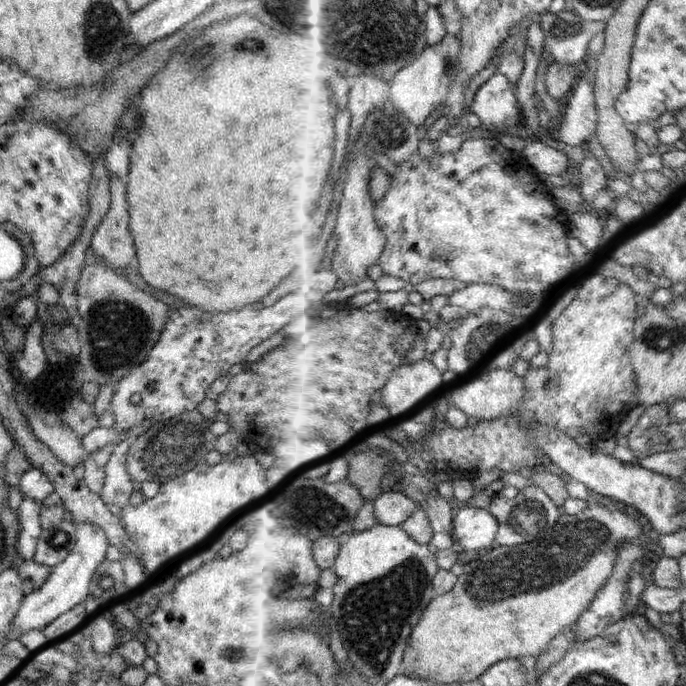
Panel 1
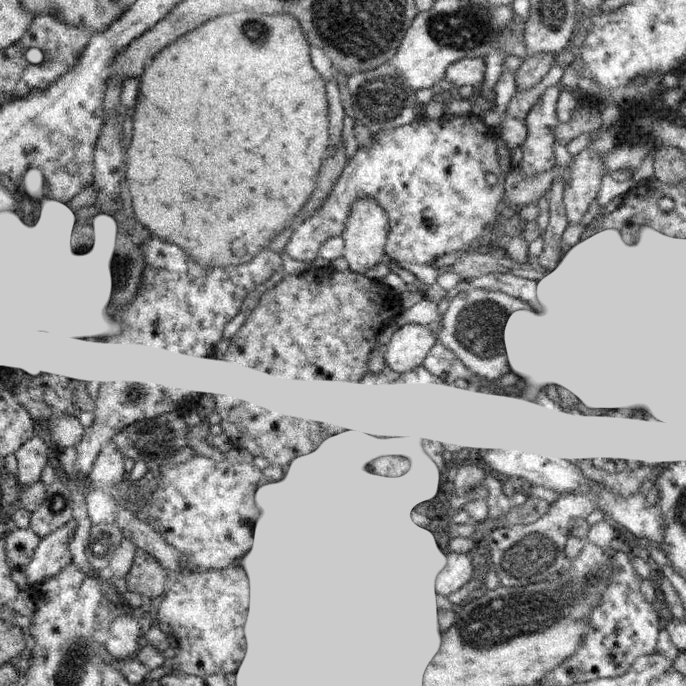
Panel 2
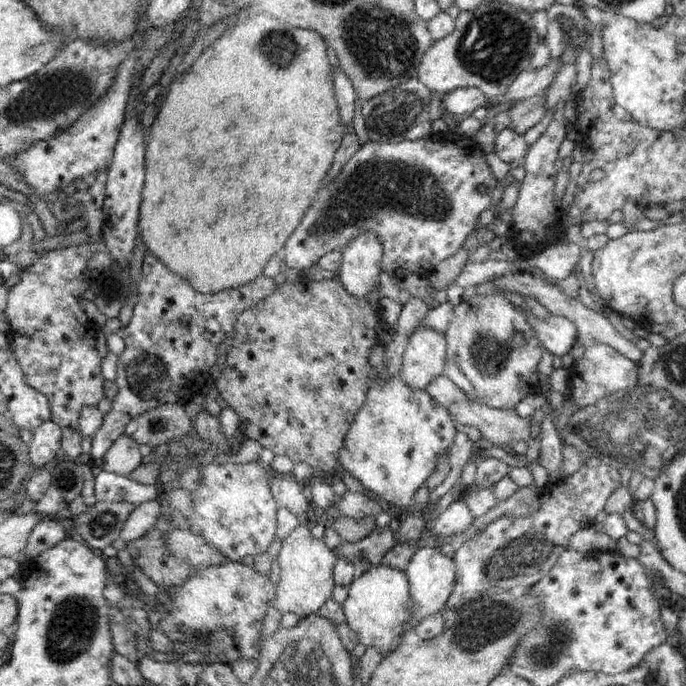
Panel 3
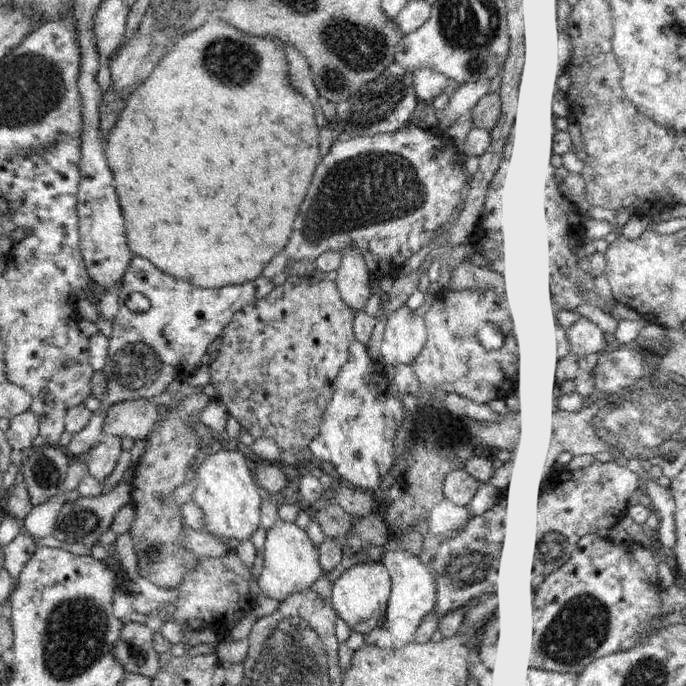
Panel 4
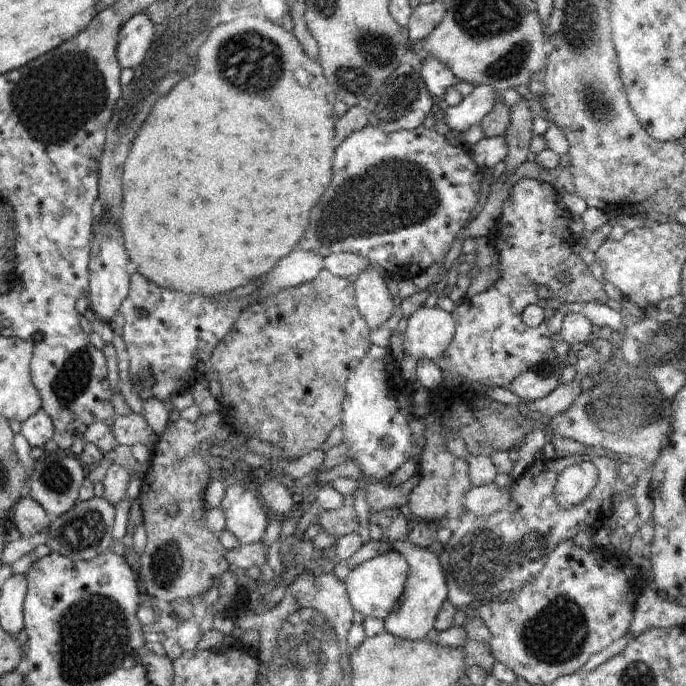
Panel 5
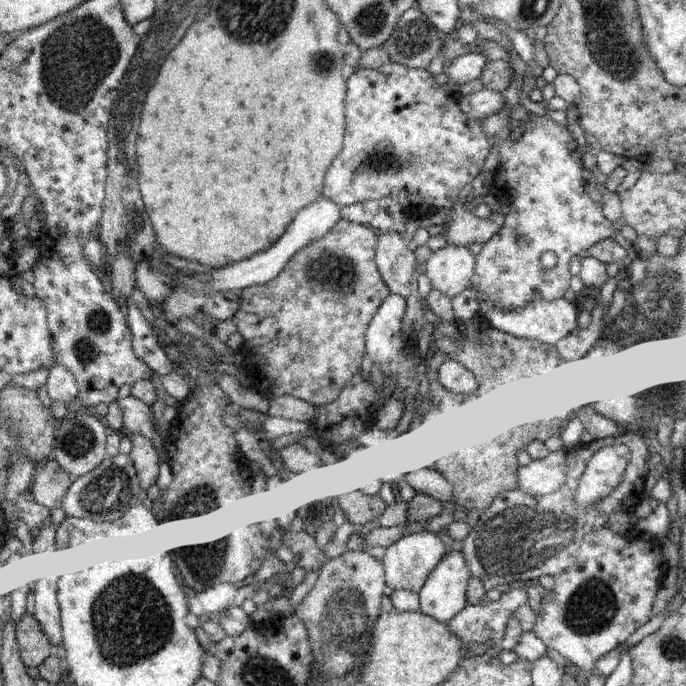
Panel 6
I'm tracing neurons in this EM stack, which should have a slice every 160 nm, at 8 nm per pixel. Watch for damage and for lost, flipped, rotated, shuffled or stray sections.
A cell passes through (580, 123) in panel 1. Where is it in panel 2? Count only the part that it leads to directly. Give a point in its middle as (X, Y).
(538, 157)

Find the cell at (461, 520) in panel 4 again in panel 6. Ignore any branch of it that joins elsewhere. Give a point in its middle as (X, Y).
(541, 477)

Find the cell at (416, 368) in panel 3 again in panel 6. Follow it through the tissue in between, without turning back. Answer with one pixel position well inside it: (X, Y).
(450, 270)

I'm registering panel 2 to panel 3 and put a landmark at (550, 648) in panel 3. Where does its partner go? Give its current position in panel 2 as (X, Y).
(553, 653)

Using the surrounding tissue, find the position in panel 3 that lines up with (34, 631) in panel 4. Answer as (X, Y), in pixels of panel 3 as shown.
(37, 612)

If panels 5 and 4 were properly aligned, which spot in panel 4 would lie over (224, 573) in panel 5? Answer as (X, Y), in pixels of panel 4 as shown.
(219, 568)

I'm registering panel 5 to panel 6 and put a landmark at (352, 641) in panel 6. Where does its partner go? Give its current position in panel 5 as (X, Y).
(320, 662)

